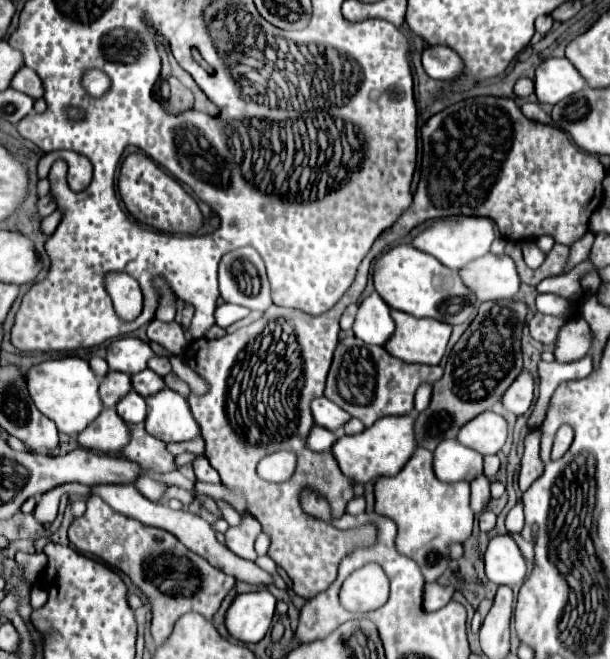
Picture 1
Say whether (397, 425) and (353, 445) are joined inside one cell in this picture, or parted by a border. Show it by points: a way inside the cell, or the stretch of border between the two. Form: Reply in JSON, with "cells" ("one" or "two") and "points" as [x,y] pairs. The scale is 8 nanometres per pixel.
{"cells":"one","points":[[375,436]]}

